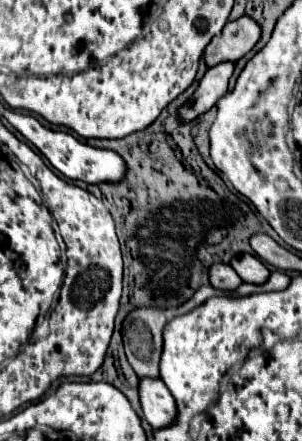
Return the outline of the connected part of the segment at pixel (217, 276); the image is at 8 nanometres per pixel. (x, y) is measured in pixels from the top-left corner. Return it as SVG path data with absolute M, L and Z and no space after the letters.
M211 265L209 283L215 289L237 289L243 281L241 281L241 277L237 277L233 267L229 267L229 265Z

